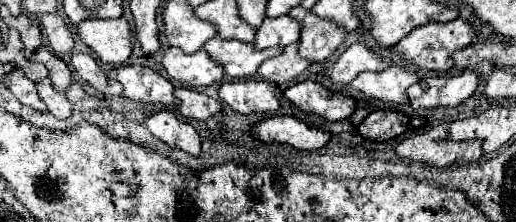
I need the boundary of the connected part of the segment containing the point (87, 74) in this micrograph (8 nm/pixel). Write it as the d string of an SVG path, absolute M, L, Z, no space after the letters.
M76 53L76 55L72 55L70 65L72 65L74 75L78 79L86 81L88 85L92 85L94 89L98 89L100 93L122 95L122 85L118 81L110 81L106 77L106 73L98 67L96 59L90 53Z

